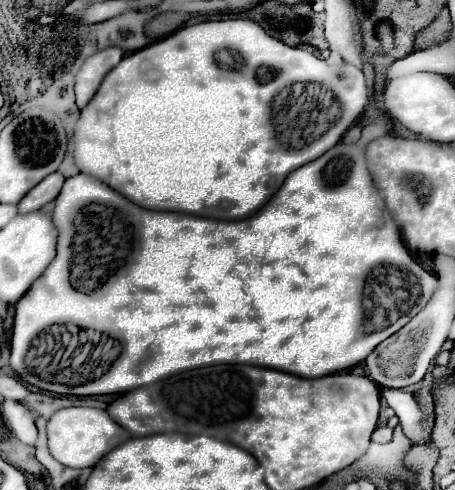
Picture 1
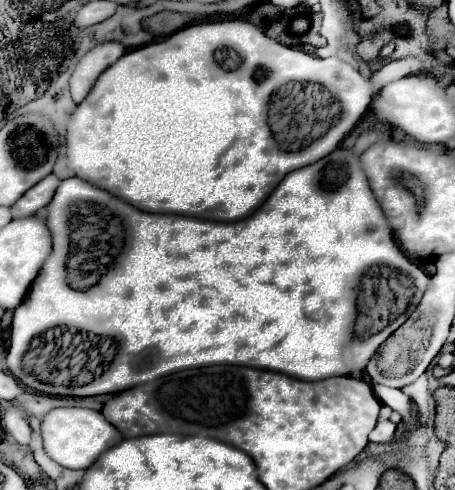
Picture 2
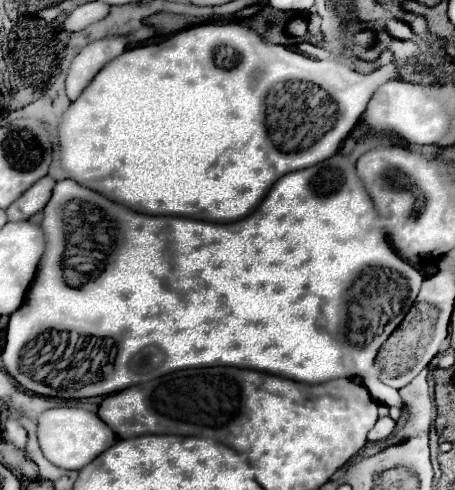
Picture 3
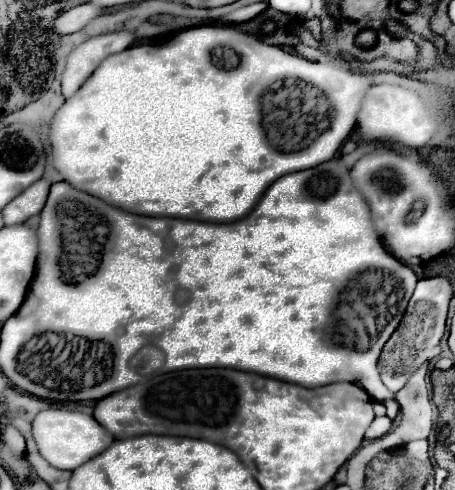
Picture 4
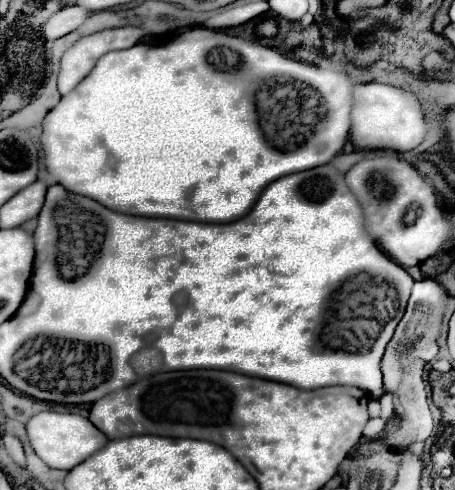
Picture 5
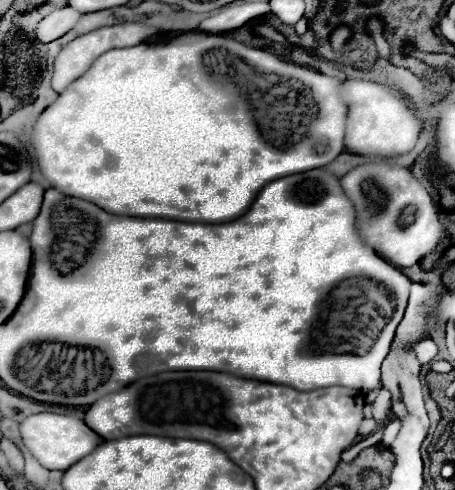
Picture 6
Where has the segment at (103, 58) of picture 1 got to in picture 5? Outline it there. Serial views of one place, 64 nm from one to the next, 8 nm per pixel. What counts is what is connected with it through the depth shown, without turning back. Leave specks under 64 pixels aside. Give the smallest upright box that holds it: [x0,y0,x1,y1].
[58,26,144,94]

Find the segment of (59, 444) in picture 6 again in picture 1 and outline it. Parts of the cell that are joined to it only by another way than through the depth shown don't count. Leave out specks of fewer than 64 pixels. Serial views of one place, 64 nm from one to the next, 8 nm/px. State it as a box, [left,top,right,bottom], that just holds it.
[46,408,130,468]

